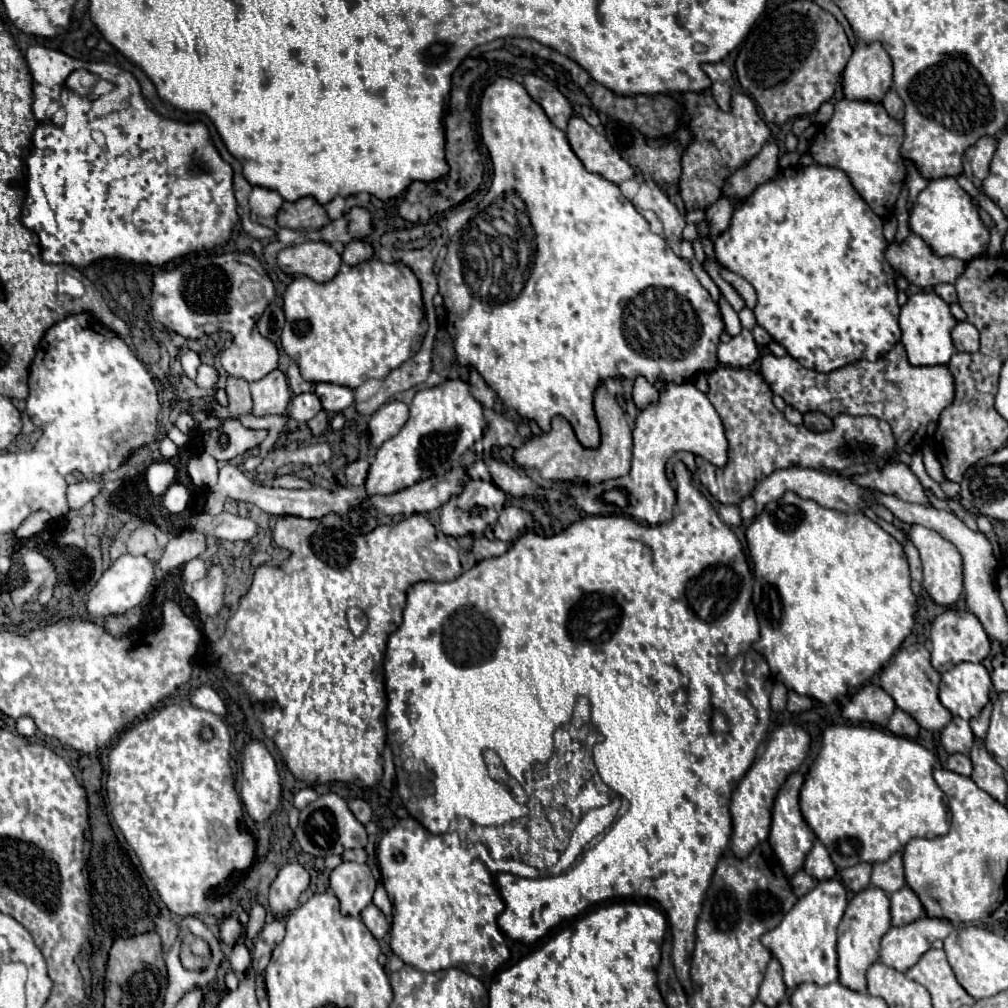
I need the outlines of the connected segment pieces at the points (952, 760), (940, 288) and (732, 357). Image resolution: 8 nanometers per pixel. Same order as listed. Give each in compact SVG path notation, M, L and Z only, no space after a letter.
M955 753L955 755L949 755L949 757L947 757L947 769L949 769L949 771L955 771L955 773L959 773L959 775L969 777L971 771L973 771L973 765L971 765L971 759L969 759L967 755Z
M939 283L935 285L935 293L945 301L945 303L957 303L957 291L955 291L955 285L951 283Z
M743 329L729 343L719 345L719 361L729 367L749 367L759 359L759 349L749 329Z

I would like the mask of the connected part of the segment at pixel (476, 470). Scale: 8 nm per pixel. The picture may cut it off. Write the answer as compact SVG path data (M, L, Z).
M475 461L471 467L469 467L469 477L471 479L483 479L483 481L491 481L491 475L489 475L489 469L483 461Z

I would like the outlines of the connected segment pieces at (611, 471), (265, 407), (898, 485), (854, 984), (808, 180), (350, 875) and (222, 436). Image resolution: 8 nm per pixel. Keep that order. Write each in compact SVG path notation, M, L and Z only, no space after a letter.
M601 385L595 393L595 411L597 421L601 425L601 445L597 449L587 449L579 445L571 425L563 417L555 417L551 423L551 431L539 437L525 439L521 447L513 451L513 461L523 469L537 469L539 475L547 481L573 481L573 483L603 483L609 479L617 479L629 473L631 463L631 429L627 425L627 417L619 403L607 393L605 385Z
M279 369L269 373L265 379L251 383L251 395L253 395L251 413L255 417L287 413L291 391L285 381L285 375Z
M887 461L885 469L877 469L873 473L865 473L861 477L849 477L855 485L873 489L885 495L895 495L903 501L911 503L923 503L929 505L925 497L925 489L921 487L919 479L913 475L913 471L899 461Z
M873 885L861 889L861 893L855 893L837 929L837 935L839 935L837 955L839 955L839 983L841 985L853 991L861 991L861 993L867 991L865 973L879 959L879 941L887 933L889 927L891 927L891 915L889 915L887 893Z
M812 164L809 167L788 167L780 171L773 181L767 181L765 185L759 185L755 193L735 209L733 219L729 229L715 239L715 255L721 267L727 267L729 271L745 277L757 291L757 307L755 317L757 323L779 343L787 349L787 353L799 361L803 367L829 373L833 369L839 369L847 363L867 359L867 361L877 361L885 353L893 349L893 345L901 339L901 329L899 329L899 303L897 303L897 287L895 287L895 271L885 259L885 249L887 241L883 237L883 221L871 211L871 207L861 199L861 195L855 191L851 185L849 177L835 167L825 167L825 165Z
M341 863L331 871L329 885L341 903L341 915L359 917L359 913L371 903L375 891L375 879L359 863Z
M227 419L219 429L207 431L203 435L205 451L213 455L217 461L231 461L245 451L257 447L267 437L267 431L253 431L245 429L239 421Z

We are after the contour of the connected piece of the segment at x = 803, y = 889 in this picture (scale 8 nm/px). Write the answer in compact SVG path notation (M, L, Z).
M799 871L799 873L793 875L791 885L793 885L793 893L795 893L797 897L803 897L805 893L809 893L809 889L813 889L815 879L811 879L805 871Z

